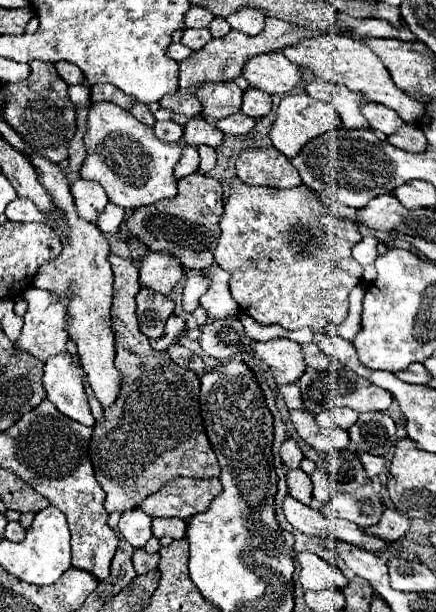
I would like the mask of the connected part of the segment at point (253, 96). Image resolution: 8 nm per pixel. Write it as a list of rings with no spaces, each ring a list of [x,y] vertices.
[[[250,88],[244,92],[244,100],[242,100],[242,114],[248,114],[250,118],[262,118],[270,112],[272,108],[272,96],[268,92]]]

